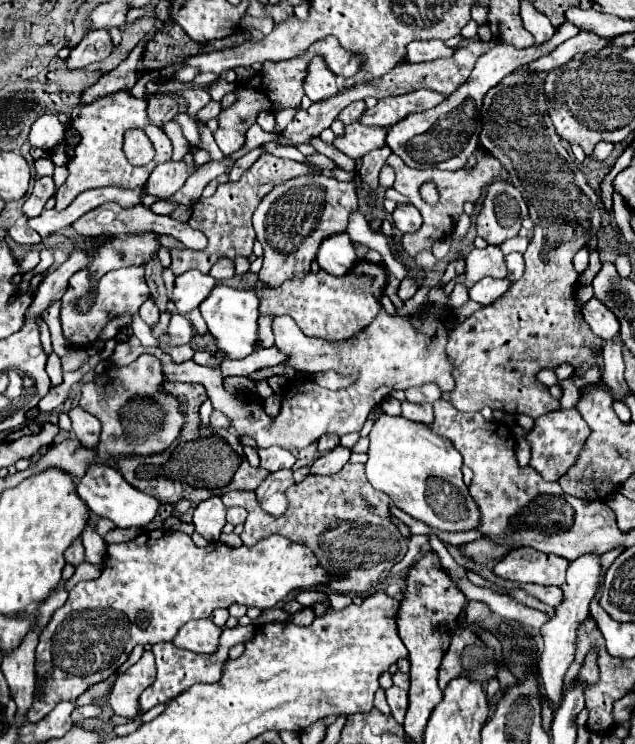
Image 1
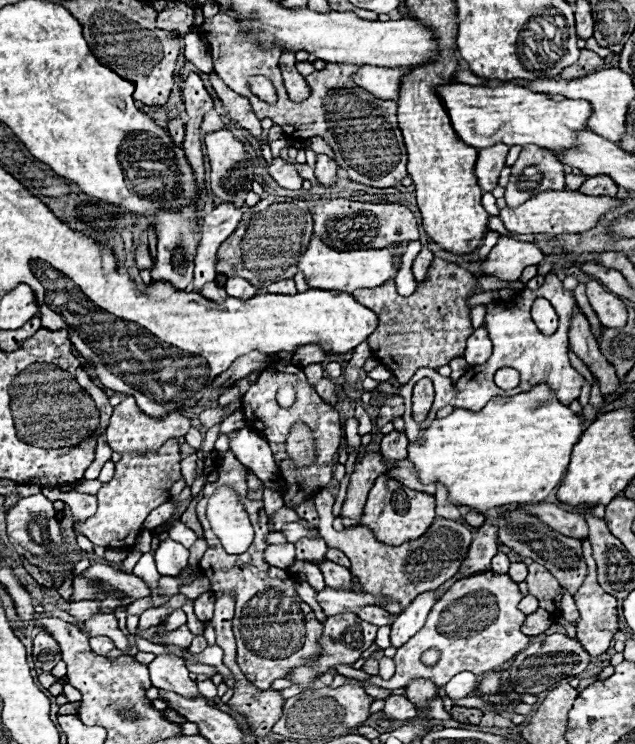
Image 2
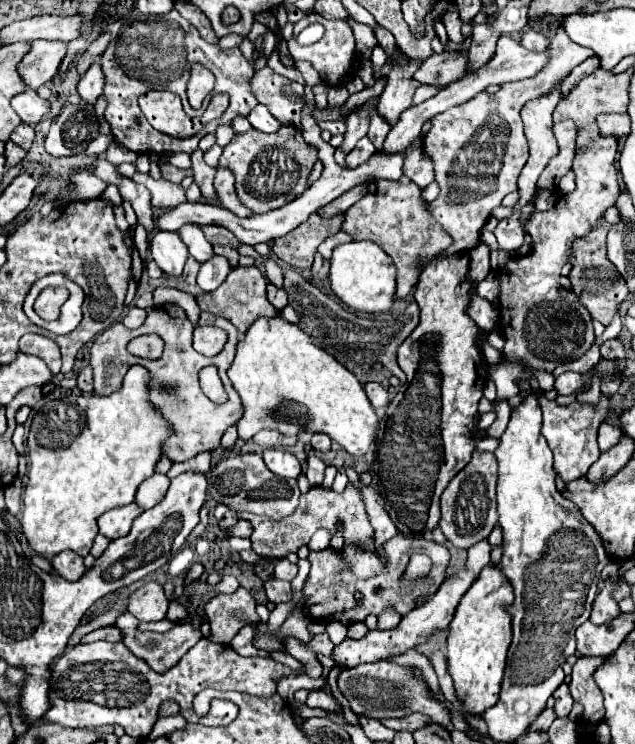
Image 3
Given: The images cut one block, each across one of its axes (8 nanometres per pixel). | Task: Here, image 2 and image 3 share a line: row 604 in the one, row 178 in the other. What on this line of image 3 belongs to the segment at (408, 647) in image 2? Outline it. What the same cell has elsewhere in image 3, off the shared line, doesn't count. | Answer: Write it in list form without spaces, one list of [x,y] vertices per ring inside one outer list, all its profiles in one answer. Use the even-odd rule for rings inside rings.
[[[560,26],[550,42],[550,60],[542,72],[522,82],[502,84],[492,96],[480,92],[472,100],[434,116],[432,130],[422,138],[422,150],[432,160],[434,182],[440,186],[438,198],[428,204],[430,214],[452,238],[452,244],[442,250],[440,256],[462,254],[476,248],[492,208],[500,206],[502,198],[516,190],[516,180],[528,160],[528,142],[520,118],[522,106],[538,96],[550,94],[554,84],[590,56],[594,56],[594,52],[574,44]]]

